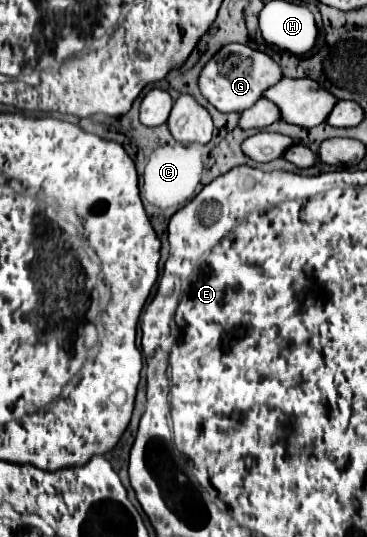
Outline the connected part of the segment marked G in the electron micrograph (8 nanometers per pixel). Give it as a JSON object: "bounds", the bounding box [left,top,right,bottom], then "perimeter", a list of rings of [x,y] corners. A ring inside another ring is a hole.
{"bounds":[200,43,282,113],"perimeter":[[[232,43],[222,47],[204,67],[200,75],[200,91],[202,95],[222,113],[250,109],[264,93],[264,89],[276,85],[282,79],[282,67],[264,51],[252,49],[248,45]]]}

